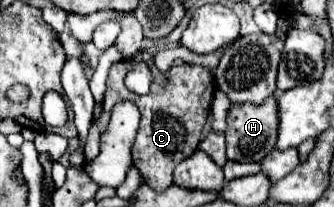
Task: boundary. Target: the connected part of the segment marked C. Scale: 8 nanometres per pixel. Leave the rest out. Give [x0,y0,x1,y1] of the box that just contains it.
[85,53,213,191]

